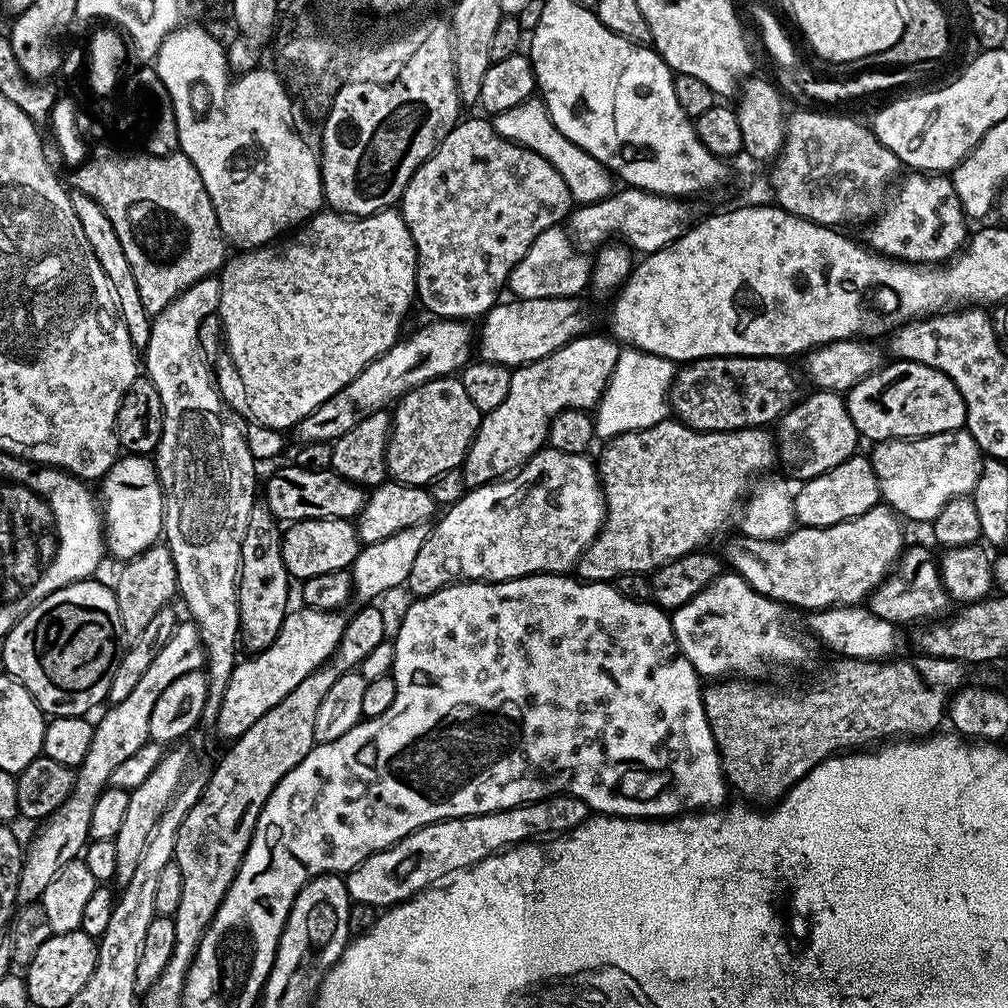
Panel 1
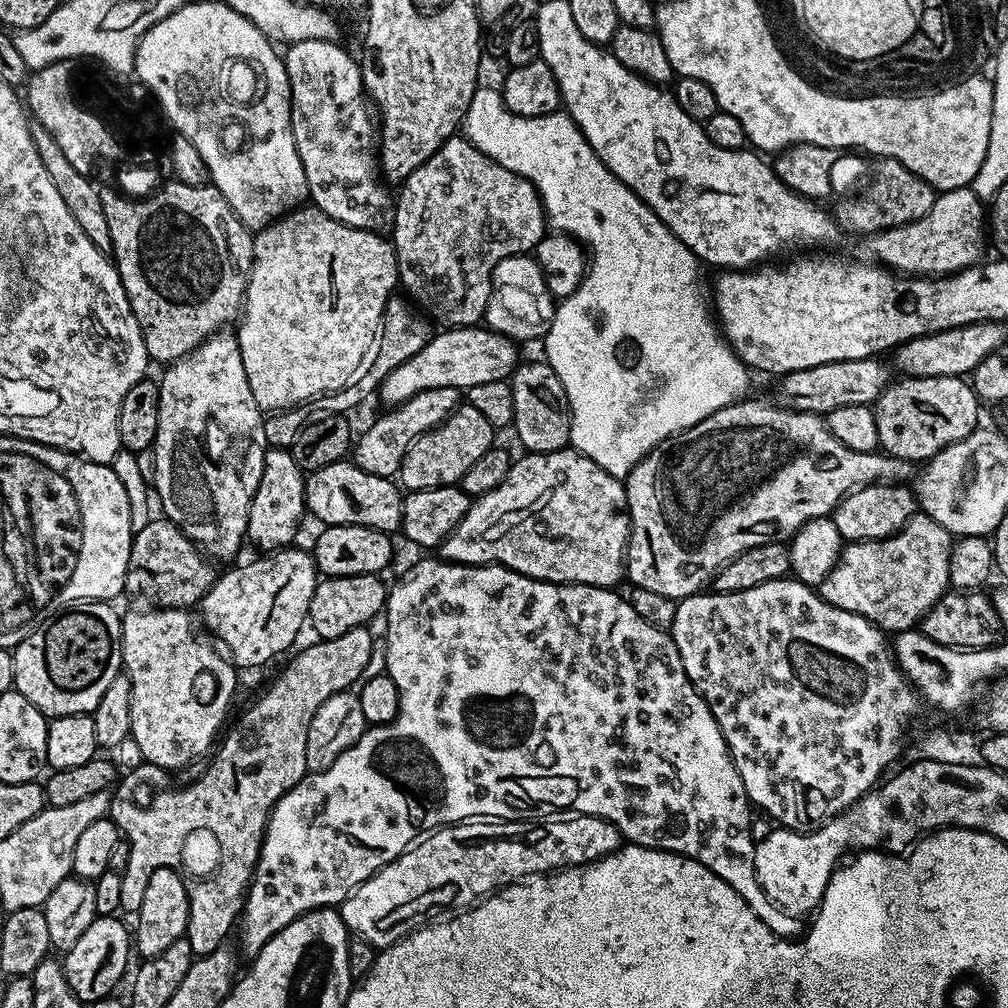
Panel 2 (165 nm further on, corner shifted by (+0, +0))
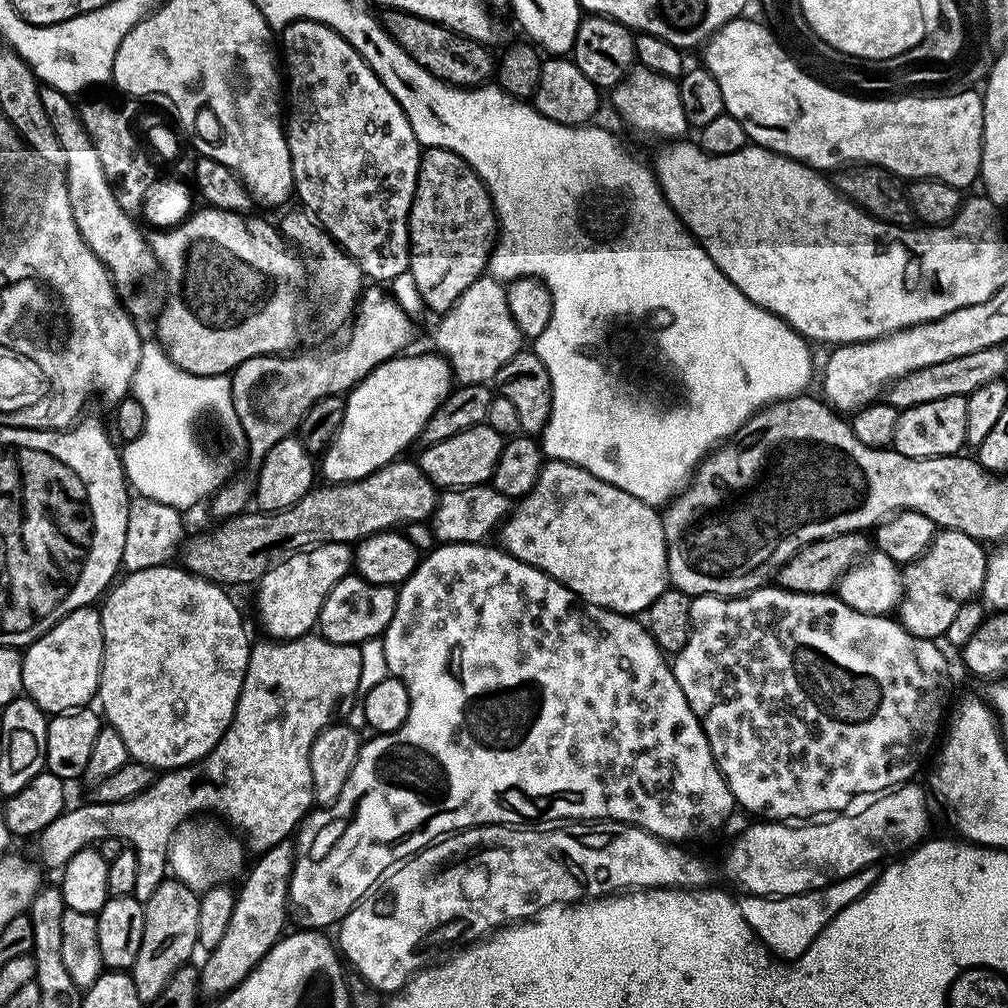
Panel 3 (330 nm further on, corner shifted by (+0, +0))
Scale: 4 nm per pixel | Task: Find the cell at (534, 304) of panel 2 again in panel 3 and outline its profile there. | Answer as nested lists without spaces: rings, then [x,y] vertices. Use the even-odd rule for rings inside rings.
[[[490,275],[479,278],[454,302],[449,312],[443,313],[436,324],[432,340],[435,351],[452,367],[457,385],[488,384],[495,381],[498,370],[510,362],[525,347],[526,337],[520,333],[514,318],[510,318],[510,306],[506,306],[506,287]]]

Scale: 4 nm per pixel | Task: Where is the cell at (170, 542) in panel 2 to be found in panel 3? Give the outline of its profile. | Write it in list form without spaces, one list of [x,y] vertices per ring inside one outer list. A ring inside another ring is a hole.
[[[397,458],[391,460],[386,466],[374,470],[361,480],[351,480],[345,484],[328,484],[313,486],[293,508],[281,512],[261,512],[259,510],[245,510],[238,516],[229,516],[213,532],[204,532],[196,536],[188,544],[188,553],[182,560],[183,567],[207,580],[213,580],[221,586],[228,584],[255,585],[270,569],[280,561],[288,559],[296,552],[305,551],[318,544],[347,544],[355,545],[357,542],[372,536],[375,532],[386,532],[397,526],[427,521],[434,509],[438,489],[436,485],[426,478],[415,459]]]

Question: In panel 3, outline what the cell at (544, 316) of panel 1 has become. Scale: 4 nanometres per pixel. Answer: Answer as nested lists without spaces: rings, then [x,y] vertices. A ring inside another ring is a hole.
[[[429,350],[421,356],[401,354],[386,360],[366,374],[347,393],[342,426],[322,454],[318,468],[328,484],[361,480],[404,452],[424,434],[426,422],[454,387],[452,367],[443,356]]]

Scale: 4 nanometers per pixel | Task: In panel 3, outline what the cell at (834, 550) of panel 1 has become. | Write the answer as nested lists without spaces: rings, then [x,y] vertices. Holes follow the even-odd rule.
[[[937,531],[932,545],[924,551],[919,560],[903,569],[904,595],[898,609],[898,619],[906,631],[924,640],[936,640],[943,637],[958,615],[964,603],[975,601],[984,591],[984,579],[988,574],[989,553],[984,552],[985,545],[981,541],[970,538],[970,534],[961,532]]]

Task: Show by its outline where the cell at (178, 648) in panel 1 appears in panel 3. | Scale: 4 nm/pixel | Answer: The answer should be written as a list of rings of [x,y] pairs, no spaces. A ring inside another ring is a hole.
[[[318,544],[275,564],[254,588],[260,616],[268,631],[265,633],[274,640],[296,640],[309,635],[319,625],[326,594],[330,594],[336,583],[353,568],[354,552],[347,544]]]

